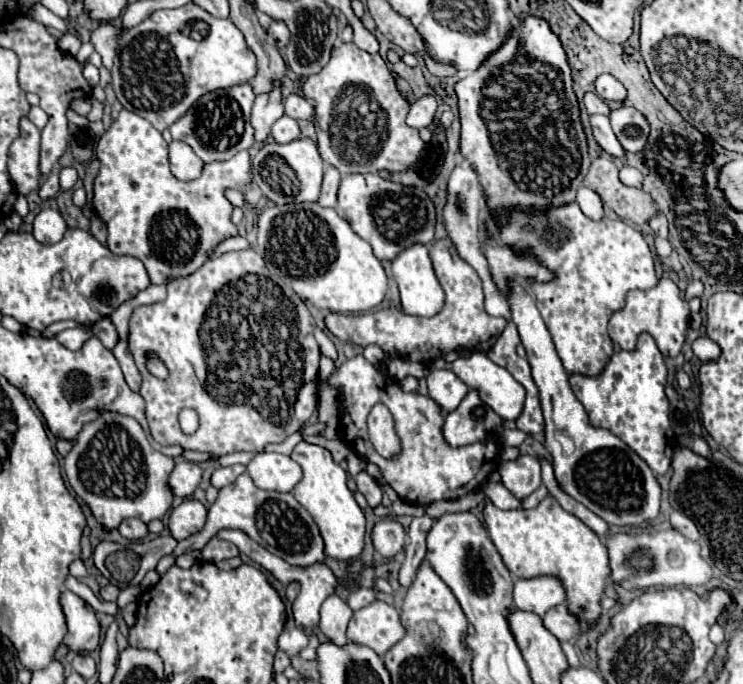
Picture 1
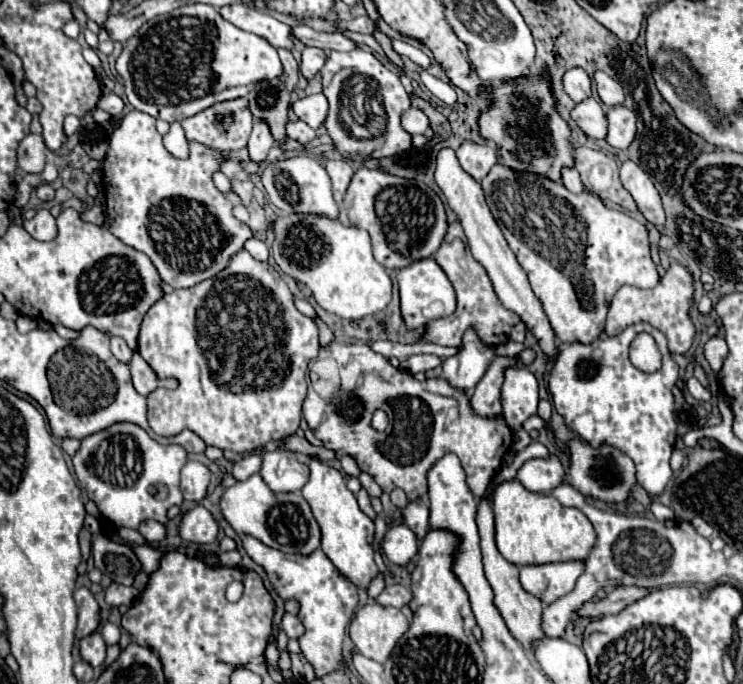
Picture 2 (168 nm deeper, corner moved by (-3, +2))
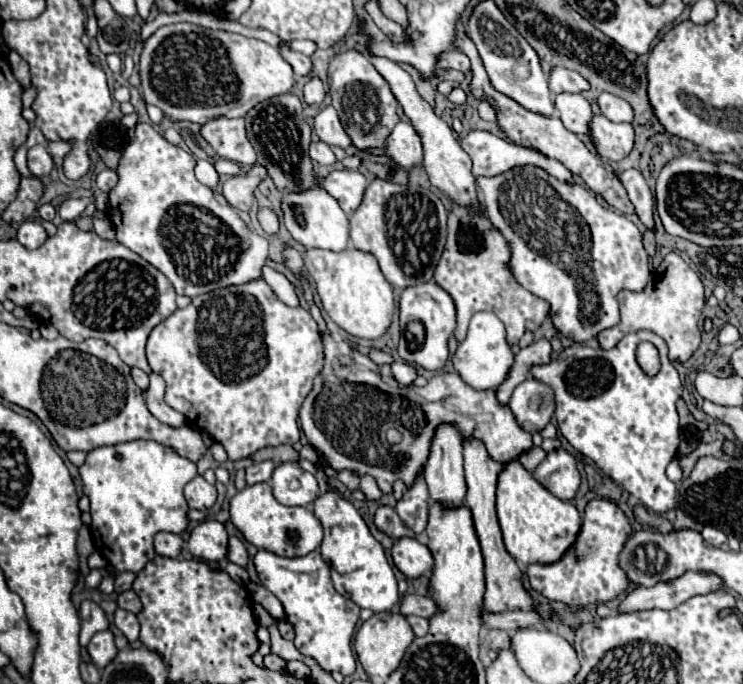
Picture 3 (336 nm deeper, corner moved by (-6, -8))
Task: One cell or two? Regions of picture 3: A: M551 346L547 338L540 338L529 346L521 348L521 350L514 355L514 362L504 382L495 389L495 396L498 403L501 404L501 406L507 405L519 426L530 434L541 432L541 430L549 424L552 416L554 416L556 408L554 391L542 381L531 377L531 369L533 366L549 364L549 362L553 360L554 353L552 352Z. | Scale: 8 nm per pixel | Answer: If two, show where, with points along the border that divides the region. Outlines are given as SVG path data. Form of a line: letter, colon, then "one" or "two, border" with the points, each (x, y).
A: two, border (530, 377), (523, 380), (512, 391), (507, 404)

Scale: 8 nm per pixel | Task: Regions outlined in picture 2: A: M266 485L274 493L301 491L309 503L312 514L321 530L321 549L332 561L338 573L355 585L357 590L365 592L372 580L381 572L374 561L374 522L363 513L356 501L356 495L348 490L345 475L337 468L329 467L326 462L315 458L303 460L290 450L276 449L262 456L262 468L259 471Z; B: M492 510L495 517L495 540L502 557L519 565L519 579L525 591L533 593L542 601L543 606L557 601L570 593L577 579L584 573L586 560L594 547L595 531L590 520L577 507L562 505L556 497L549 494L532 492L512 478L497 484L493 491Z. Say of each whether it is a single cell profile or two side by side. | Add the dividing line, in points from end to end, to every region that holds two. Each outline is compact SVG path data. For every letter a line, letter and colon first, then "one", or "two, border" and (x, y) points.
A: two, border (308, 461), (309, 477), (301, 490)
B: two, border (585, 560), (570, 559), (540, 564), (521, 564), (519, 566)

